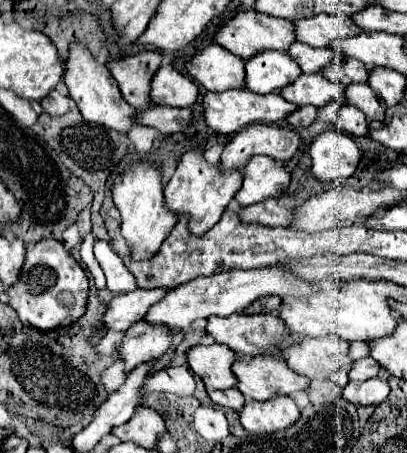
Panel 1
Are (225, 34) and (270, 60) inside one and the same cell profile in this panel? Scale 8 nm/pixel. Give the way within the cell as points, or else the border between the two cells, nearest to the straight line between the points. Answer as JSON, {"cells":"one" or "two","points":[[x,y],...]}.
{"cells":"two","points":[[245,60],[255,57],[255,54],[262,53],[263,50],[288,52]]}

